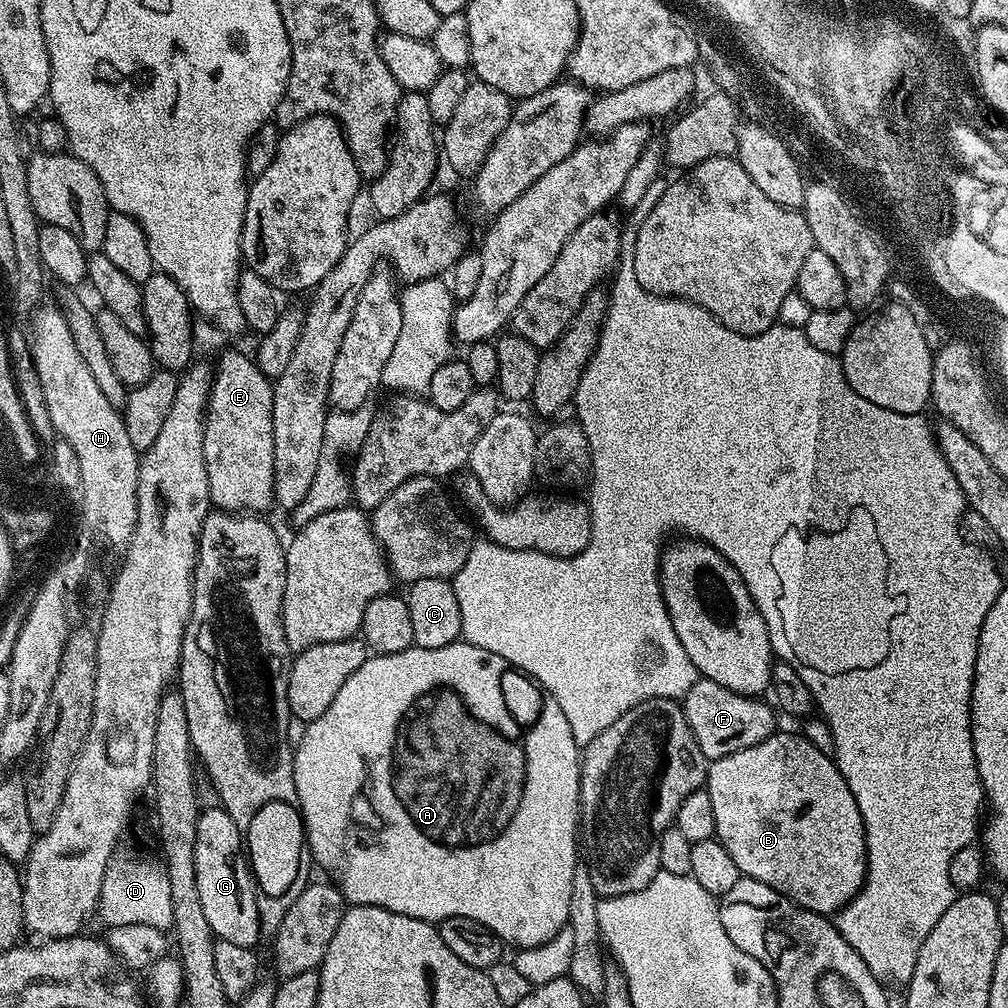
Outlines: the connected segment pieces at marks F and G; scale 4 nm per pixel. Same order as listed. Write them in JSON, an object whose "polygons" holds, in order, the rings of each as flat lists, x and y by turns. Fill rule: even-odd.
{"polygons":[[[698,678,682,697,686,722,690,722,690,730,694,730,694,742,698,742,698,750,702,750,709,762,721,760,750,746,758,746,758,742,777,731,777,713,771,703,764,702,760,698,726,690,726,686,718,686,718,682,703,678]],[[222,806,205,807,198,818,198,830,194,838,194,870,198,874,198,895,202,897,202,910,210,930,217,940,234,942,234,946,246,946,255,949,256,943,262,940,260,915,256,901,258,889,254,883,252,869,246,859,246,848,242,843,242,828,237,817,227,812]]]}

